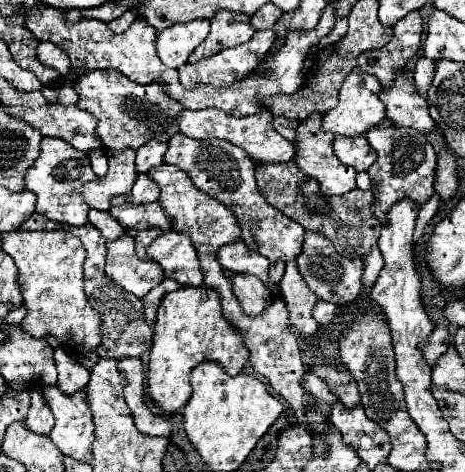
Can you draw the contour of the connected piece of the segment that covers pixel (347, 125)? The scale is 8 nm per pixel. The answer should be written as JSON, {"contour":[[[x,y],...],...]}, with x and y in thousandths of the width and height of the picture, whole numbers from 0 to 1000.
{"contour":[[[759,144],[729,195],[729,220],[695,246],[690,275],[712,284],[733,284],[733,288],[785,284],[794,271],[811,267],[828,250],[828,220],[815,212],[815,195],[819,195],[819,178],[811,174],[811,165],[802,165],[798,157],[785,157],[781,148]]]}

